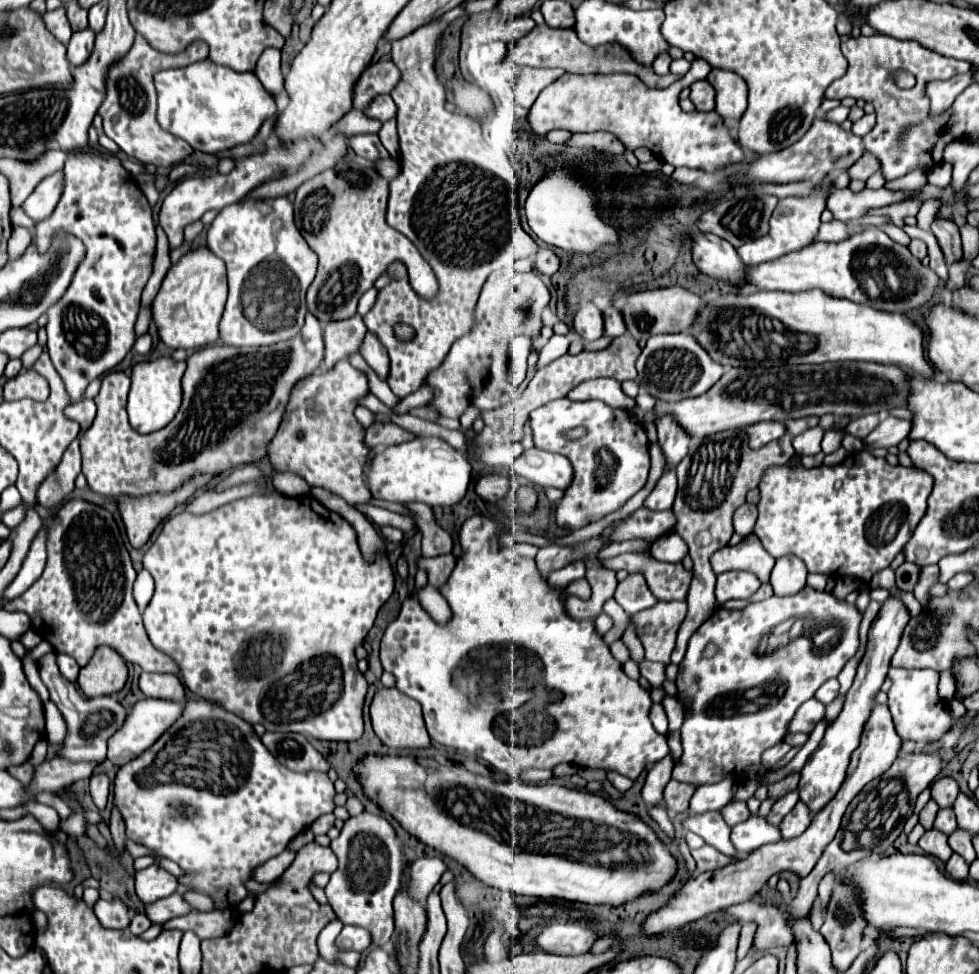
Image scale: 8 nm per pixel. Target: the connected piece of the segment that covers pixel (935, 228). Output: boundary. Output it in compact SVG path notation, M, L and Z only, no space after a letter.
M935 217L933 223L931 223L931 231L933 235L937 237L943 253L945 253L945 259L947 259L947 265L959 261L963 257L961 253L961 237L959 237L959 229L955 225L953 219L949 217Z

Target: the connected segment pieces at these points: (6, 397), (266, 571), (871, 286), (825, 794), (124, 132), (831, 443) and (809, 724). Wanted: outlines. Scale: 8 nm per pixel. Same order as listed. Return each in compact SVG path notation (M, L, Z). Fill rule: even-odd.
M21 371L17 377L9 379L3 387L3 401L17 401L17 399L45 401L47 397L49 397L47 381L33 371Z
M279 491L255 493L251 497L233 501L205 515L181 513L173 515L165 521L161 533L151 543L151 547L143 555L143 567L155 579L155 595L147 609L143 611L143 625L149 635L149 641L155 649L169 655L179 667L179 677L185 687L189 687L195 695L213 701L227 711L239 715L251 725L261 723L267 731L281 733L301 733L307 737L323 739L323 741L355 741L363 735L363 699L365 699L368 683L357 668L355 647L363 643L365 635L373 627L377 611L391 597L395 577L387 557L381 557L377 563L365 563L357 545L357 537L353 527L337 513L325 509L315 497L287 497ZM321 655L321 669L301 669L305 661Z
M877 227L863 229L837 243L817 241L781 259L747 267L747 281L765 291L799 293L823 289L833 297L845 297L887 313L903 313L927 305L941 285L941 279L933 269L923 267L905 245L895 243Z
M889 595L889 599L881 605L879 615L869 629L867 649L865 649L865 655L863 655L859 667L857 667L857 675L853 679L853 685L849 689L849 695L847 695L849 699L845 697L843 711L827 727L819 747L815 749L813 755L809 755L809 759L807 759L807 763L801 771L799 793L801 793L801 801L807 803L811 813L817 813L819 809L823 809L831 801L831 797L839 791L839 787L843 783L845 771L847 771L847 765L849 765L849 757L851 757L853 749L857 749L857 745L861 743L863 725L869 719L869 713L875 705L875 697L881 691L881 685L887 677L887 671L891 667L891 657L897 649L897 641L901 641L901 633L905 631L905 623L909 623L909 617L911 615L909 615L907 605L895 595Z
M139 33L135 35L135 43L129 49L129 53L121 59L115 61L107 69L107 81L105 81L105 101L99 105L97 115L103 117L103 131L109 139L113 139L131 159L137 159L141 163L151 163L155 167L171 167L179 161L183 161L187 155L191 155L191 147L163 131L159 123L155 121L155 109L157 109L157 95L153 87L153 75L157 71L169 69L169 67L185 67L195 61L201 61L207 57L207 45L205 43L195 43L187 51L177 53L177 55L165 55L157 49L153 49L145 37Z
M825 433L823 441L821 441L823 453L833 453L835 449L839 449L841 447L841 437L843 437L843 433Z
M813 697L797 709L797 715L789 725L789 733L807 733L809 735L823 717L825 717L825 705Z

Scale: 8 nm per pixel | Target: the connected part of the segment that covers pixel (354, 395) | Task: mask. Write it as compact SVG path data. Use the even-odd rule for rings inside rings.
M339 361L331 371L313 373L299 381L293 389L279 431L269 445L273 469L293 471L311 487L323 487L341 495L349 505L367 503L371 493L363 481L363 465L369 447L363 445L363 427L353 415L357 399L367 393L367 377L347 361Z

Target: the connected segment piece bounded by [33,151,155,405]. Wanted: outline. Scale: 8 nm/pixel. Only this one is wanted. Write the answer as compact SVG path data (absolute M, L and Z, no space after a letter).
M71 153L65 161L65 185L61 199L45 221L35 225L33 243L39 253L47 253L57 233L69 233L83 241L85 257L77 265L77 271L71 279L71 285L63 293L59 301L55 301L47 309L47 351L57 373L63 379L65 391L73 403L79 403L85 395L87 385L101 377L103 373L115 369L125 355L131 351L137 335L135 335L135 319L139 311L141 291L153 273L153 257L155 257L155 225L151 217L151 207L135 183L131 173L127 173L119 159L113 155L93 157L87 153Z

